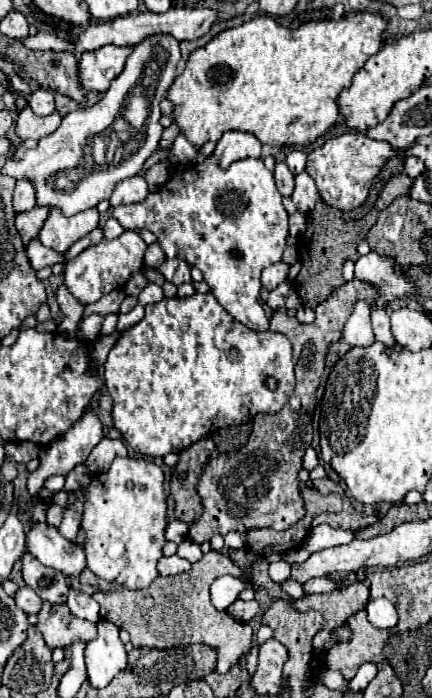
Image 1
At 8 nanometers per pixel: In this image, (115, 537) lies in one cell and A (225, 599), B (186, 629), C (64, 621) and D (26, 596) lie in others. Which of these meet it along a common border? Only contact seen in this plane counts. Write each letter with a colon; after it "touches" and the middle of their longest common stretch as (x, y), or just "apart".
A: apart
B: touches (125, 586)
C: apart
D: apart

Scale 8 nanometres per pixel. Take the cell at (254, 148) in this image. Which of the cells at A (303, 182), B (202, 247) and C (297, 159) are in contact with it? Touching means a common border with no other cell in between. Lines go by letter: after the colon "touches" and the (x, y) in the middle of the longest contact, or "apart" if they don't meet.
A: apart
B: touches (234, 161)
C: apart

